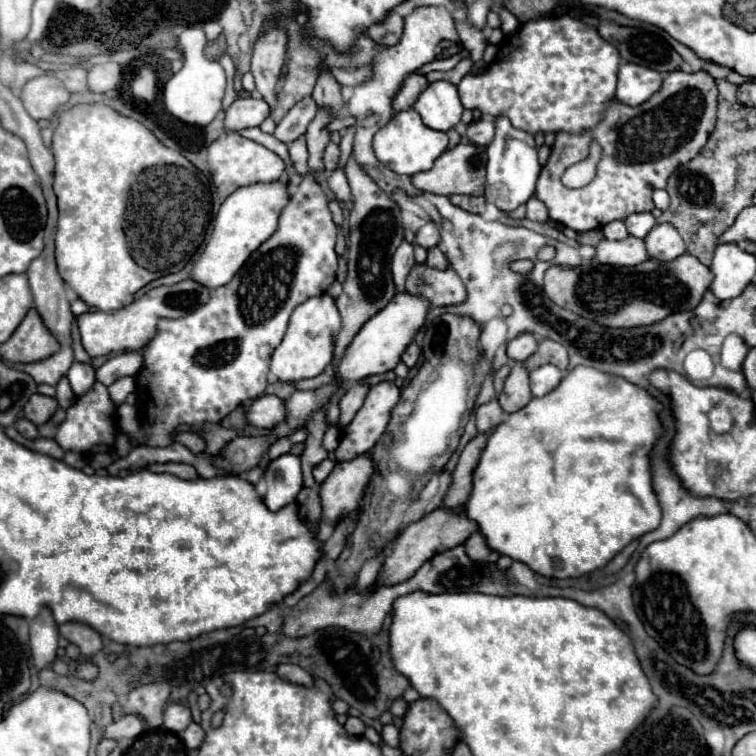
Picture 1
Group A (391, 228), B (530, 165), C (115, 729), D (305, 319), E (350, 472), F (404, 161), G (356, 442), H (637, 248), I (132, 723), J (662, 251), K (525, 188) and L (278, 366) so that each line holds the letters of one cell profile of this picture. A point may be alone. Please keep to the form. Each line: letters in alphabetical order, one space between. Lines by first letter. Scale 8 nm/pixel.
A
B K
C I
D L
E
F
G
H
J

